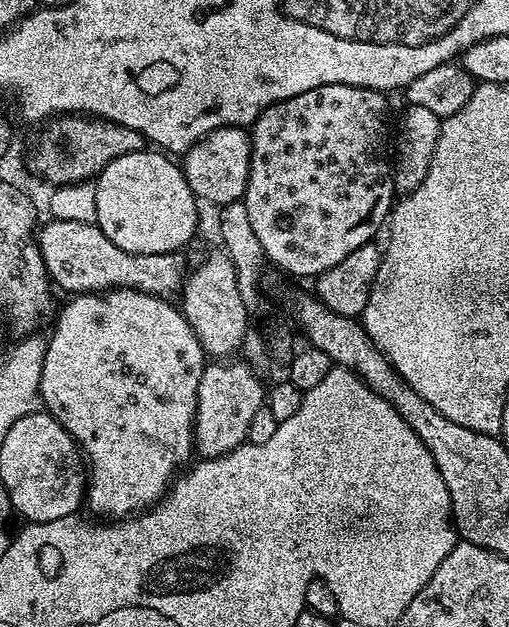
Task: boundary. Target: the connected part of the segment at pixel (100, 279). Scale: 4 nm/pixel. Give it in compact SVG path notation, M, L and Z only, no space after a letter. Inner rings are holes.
M53 218L47 219L47 224L37 229L38 249L44 258L46 273L50 275L55 289L63 288L66 294L81 294L83 292L108 292L111 288L131 288L144 294L152 294L161 298L170 298L174 292L181 289L182 281L188 272L188 264L181 260L178 252L164 254L132 254L128 250L120 250L98 229L97 223L64 222Z

